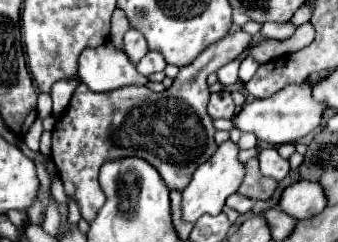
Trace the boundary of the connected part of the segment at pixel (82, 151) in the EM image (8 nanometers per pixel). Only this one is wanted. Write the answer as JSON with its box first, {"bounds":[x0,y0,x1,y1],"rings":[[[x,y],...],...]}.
{"bounds":[51,31,253,221],"rings":[[[237,31],[237,33],[223,37],[215,45],[207,47],[191,65],[181,67],[179,75],[173,81],[173,87],[163,93],[153,93],[153,91],[149,91],[149,87],[137,87],[137,85],[127,85],[127,87],[107,91],[107,93],[93,93],[83,83],[79,83],[67,109],[55,123],[51,159],[57,167],[57,173],[63,181],[63,185],[65,185],[65,193],[69,197],[77,199],[77,203],[81,207],[81,217],[91,221],[91,217],[95,217],[95,213],[103,207],[105,195],[99,187],[97,177],[99,177],[101,165],[111,159],[143,157],[145,161],[155,165],[155,169],[159,169],[159,173],[169,189],[177,189],[177,191],[185,189],[193,171],[215,153],[215,139],[213,139],[215,127],[207,113],[207,101],[209,101],[207,75],[213,71],[219,71],[223,65],[227,65],[229,61],[243,55],[251,47],[251,39],[253,37],[245,31]]]}

